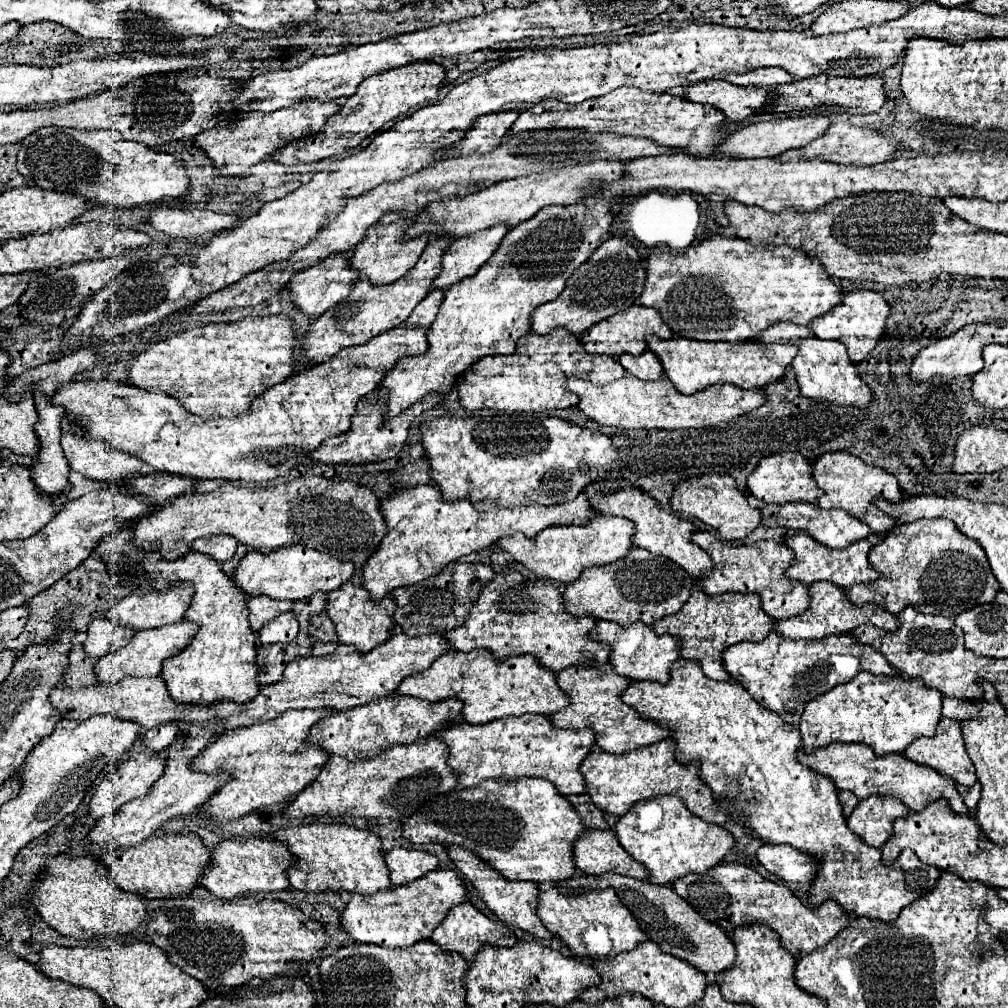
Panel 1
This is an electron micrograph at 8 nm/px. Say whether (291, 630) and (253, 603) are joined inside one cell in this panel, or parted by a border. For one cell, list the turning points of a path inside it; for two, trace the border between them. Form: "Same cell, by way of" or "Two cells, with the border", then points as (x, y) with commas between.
Two cells, with the border (257, 633), (260, 631), (260, 628), (266, 626), (268, 622), (275, 620), (276, 618), (278, 618), (278, 616), (281, 616), (286, 612), (293, 611)

